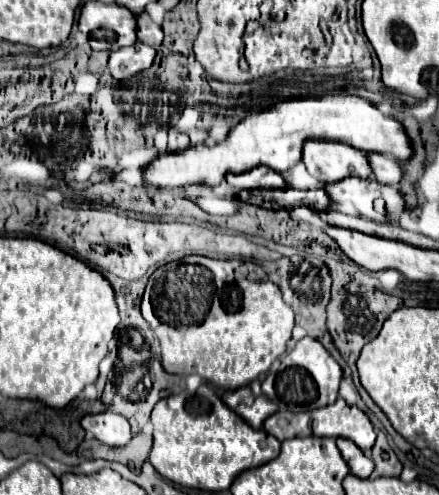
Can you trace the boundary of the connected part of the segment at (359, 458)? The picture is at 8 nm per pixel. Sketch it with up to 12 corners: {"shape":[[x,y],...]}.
{"shape":[[337,438],[337,448],[355,476],[369,478],[373,460],[357,444]]}

